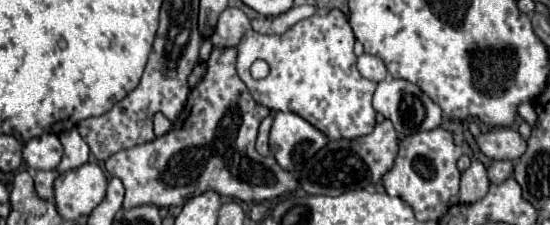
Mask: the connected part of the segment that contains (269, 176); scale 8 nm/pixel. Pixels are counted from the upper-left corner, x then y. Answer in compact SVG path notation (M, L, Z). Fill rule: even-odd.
M212 49L212 55L206 65L208 65L206 75L190 91L186 107L182 109L180 117L174 121L172 129L166 135L156 137L150 143L142 143L132 149L118 151L106 161L106 171L112 177L118 177L124 185L126 191L122 203L124 209L150 205L150 203L156 207L176 207L176 205L184 205L186 199L190 199L192 195L200 195L200 191L208 191L208 189L214 189L220 195L236 197L246 203L254 203L254 201L276 199L298 187L294 175L278 167L278 163L272 157L262 157L254 149L258 125L270 111L260 103L256 103L250 91L246 89L246 85L240 81L236 73L236 49Z

